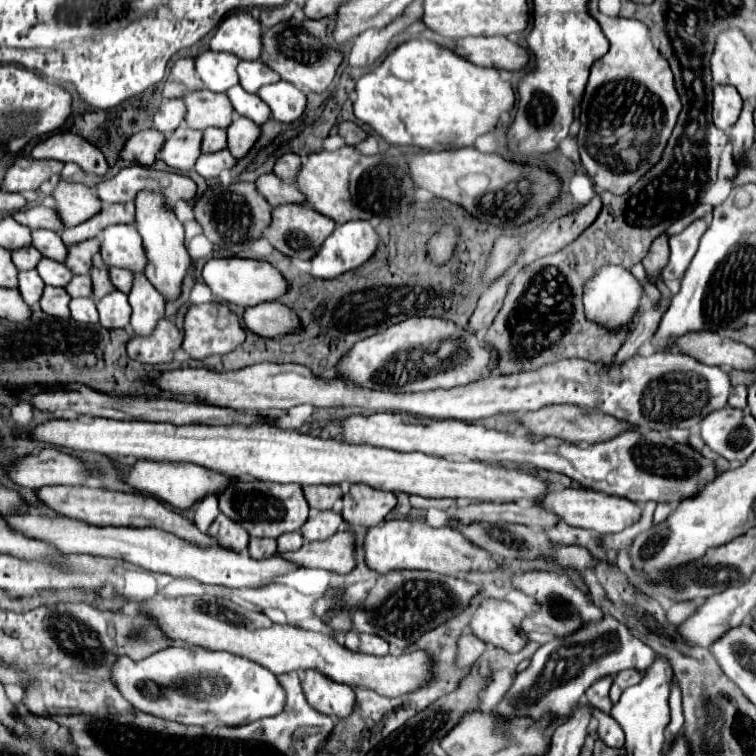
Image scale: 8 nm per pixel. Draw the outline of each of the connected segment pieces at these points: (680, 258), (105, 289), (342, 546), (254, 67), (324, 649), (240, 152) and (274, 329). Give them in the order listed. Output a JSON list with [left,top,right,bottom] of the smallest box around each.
[[662,218,708,282],[90,254,116,302],[280,530,356,574],[238,60,280,94],[138,594,432,698],[228,116,260,160],[244,302,302,338]]

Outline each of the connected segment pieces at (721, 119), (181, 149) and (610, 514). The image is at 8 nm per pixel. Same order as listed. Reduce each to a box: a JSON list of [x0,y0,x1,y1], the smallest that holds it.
[[712,86,742,130],[160,124,202,172],[538,488,642,534]]

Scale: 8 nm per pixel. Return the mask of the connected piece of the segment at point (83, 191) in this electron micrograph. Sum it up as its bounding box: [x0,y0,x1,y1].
[52,180,102,226]

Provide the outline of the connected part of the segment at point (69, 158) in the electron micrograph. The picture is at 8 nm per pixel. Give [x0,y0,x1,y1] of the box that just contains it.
[32,134,108,176]

